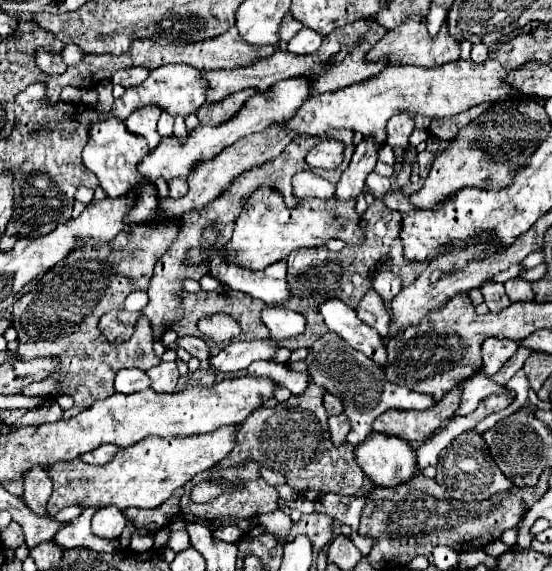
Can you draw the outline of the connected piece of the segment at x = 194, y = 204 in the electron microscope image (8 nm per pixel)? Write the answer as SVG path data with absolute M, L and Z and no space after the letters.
M278 122L278 124L272 124L270 128L258 132L258 134L250 134L242 140L236 140L234 144L230 144L230 148L224 148L218 156L214 156L214 160L202 160L202 164L198 164L198 168L194 168L194 172L188 176L188 194L174 200L174 198L168 198L168 200L160 200L160 208L162 208L162 214L168 218L180 218L184 212L190 212L190 210L200 210L204 208L210 200L214 200L216 196L220 196L226 186L230 184L230 180L234 180L236 176L240 176L242 172L258 166L258 164L264 164L266 160L274 160L290 142L292 138L296 136L296 132L286 132L286 122Z

